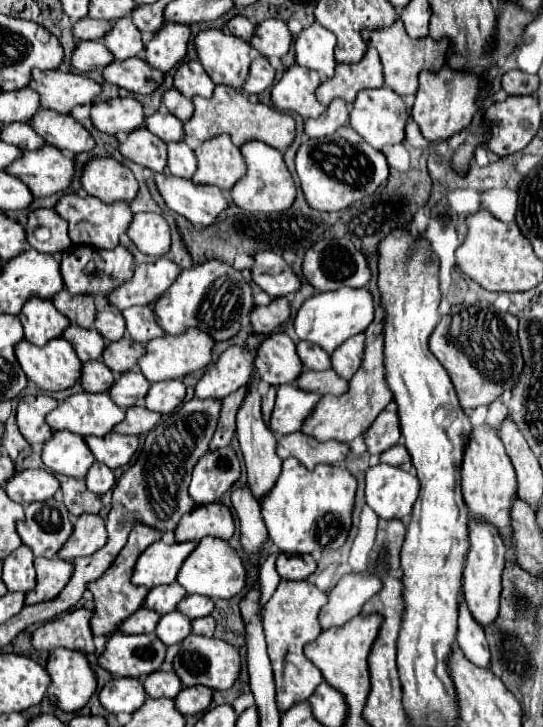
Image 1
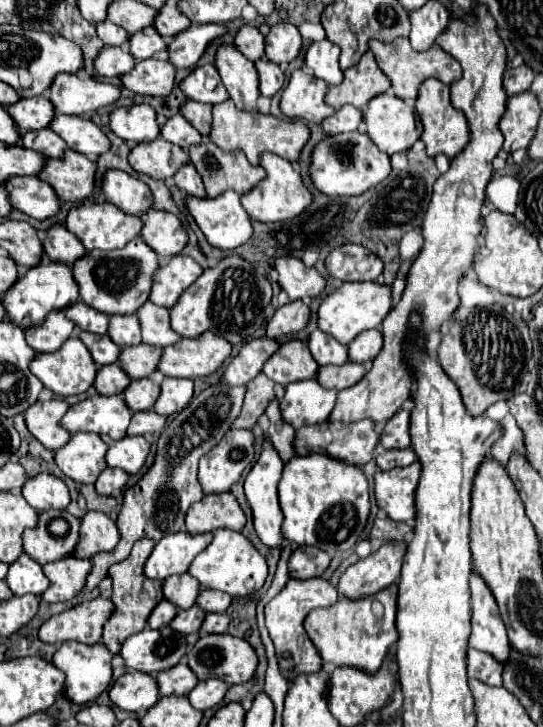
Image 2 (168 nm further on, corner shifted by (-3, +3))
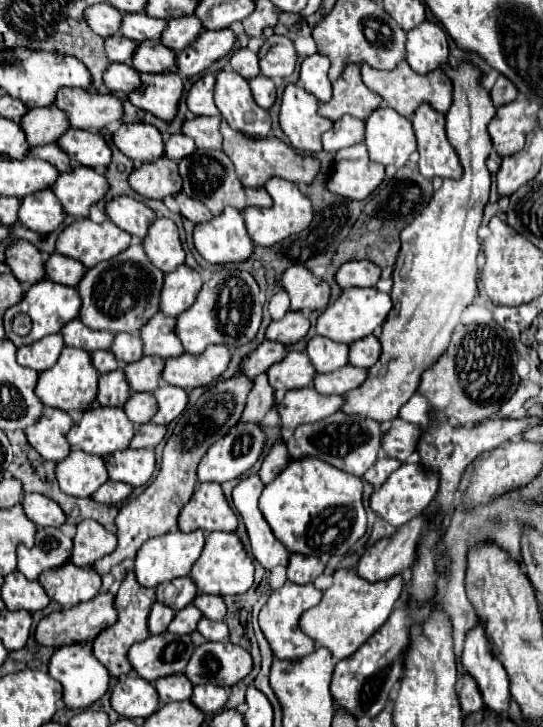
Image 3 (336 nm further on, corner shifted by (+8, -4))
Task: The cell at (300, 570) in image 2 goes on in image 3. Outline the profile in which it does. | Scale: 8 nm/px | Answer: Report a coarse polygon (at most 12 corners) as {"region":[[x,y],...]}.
{"region":[[292,554],[288,580],[314,582],[324,572],[318,558]]}

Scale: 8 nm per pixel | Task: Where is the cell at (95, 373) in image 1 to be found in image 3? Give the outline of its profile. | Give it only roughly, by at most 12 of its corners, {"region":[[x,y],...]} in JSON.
{"region":[[122,370],[100,376],[96,400],[124,406],[130,386]]}

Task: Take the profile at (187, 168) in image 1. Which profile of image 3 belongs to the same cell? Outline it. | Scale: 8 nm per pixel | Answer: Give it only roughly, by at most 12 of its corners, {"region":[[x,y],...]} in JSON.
{"region":[[176,194],[180,214],[192,224],[212,218],[202,202]]}

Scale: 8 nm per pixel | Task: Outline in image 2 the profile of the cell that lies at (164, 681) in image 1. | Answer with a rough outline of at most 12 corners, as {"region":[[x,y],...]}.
{"region":[[185,663],[159,673],[161,695],[189,695],[199,679]]}

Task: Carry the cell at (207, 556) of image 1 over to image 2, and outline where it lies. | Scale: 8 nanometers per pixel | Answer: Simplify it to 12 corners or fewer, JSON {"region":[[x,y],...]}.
{"region":[[219,529],[189,573],[207,589],[251,595],[265,557],[233,529]]}

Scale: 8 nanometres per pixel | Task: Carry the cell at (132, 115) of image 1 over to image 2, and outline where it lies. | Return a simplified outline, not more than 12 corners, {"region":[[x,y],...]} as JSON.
{"region":[[151,105],[117,107],[111,131],[133,143],[159,135]]}

